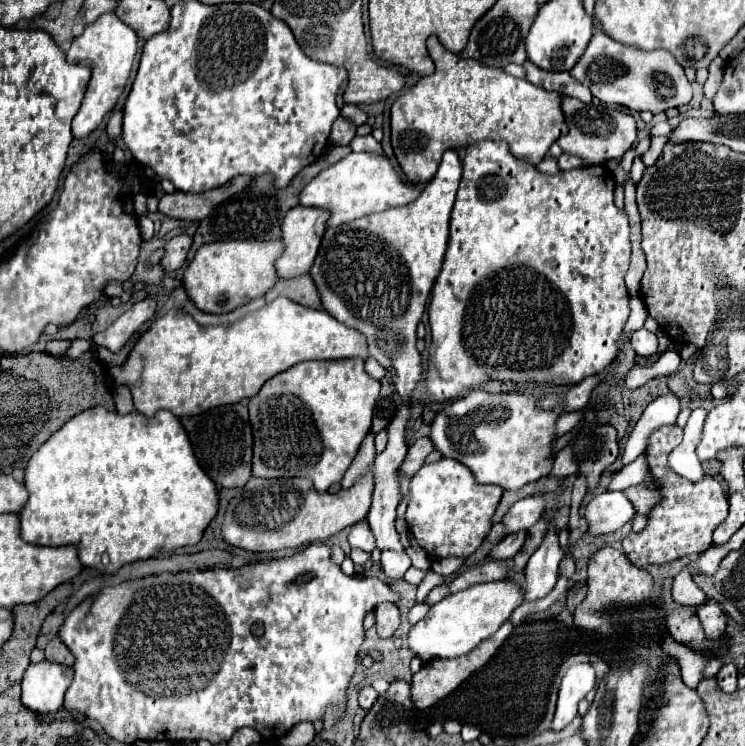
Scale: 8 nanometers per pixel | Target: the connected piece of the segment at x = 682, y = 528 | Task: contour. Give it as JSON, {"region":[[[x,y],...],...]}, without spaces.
{"region":[[[664,425],[658,431],[654,431],[648,439],[648,447],[646,447],[648,465],[650,465],[650,471],[662,481],[662,487],[660,487],[662,501],[658,503],[658,513],[656,511],[650,513],[650,521],[646,529],[640,533],[630,533],[622,541],[624,553],[638,569],[650,563],[666,565],[686,555],[698,555],[706,551],[708,547],[712,547],[712,531],[728,515],[726,493],[714,477],[706,475],[704,481],[692,483],[666,469],[666,457],[680,441],[682,441],[682,429],[678,425]]]}

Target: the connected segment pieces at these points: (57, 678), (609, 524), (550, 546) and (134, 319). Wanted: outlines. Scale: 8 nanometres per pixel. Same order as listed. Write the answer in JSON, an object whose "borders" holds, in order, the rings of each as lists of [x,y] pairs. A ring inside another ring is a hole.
{"borders":[[[[40,661],[22,677],[22,703],[38,715],[54,715],[62,709],[64,693],[72,681],[72,667]]],[[[606,491],[594,495],[586,507],[588,533],[598,535],[600,531],[616,531],[636,515],[632,501],[624,491]]],[[[548,525],[542,545],[534,551],[524,571],[524,603],[538,601],[554,589],[558,579],[558,563],[562,557],[564,553],[558,547],[556,527]]],[[[144,299],[132,305],[132,309],[128,309],[126,313],[122,313],[108,329],[96,333],[92,339],[96,345],[102,345],[110,351],[120,351],[124,347],[124,343],[132,337],[134,331],[138,331],[148,319],[154,317],[156,311],[156,301],[154,299]]]]}

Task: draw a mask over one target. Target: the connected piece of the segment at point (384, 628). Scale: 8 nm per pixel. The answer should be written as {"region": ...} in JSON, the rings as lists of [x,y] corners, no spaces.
{"region":[[[382,603],[376,607],[376,629],[380,637],[392,637],[400,623],[400,613],[394,603]]]}

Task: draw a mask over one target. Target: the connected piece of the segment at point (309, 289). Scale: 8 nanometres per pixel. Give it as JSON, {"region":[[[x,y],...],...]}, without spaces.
{"region":[[[300,275],[294,279],[278,279],[276,285],[264,295],[264,299],[266,303],[270,303],[280,295],[306,307],[320,307],[320,299],[310,275]]]}

